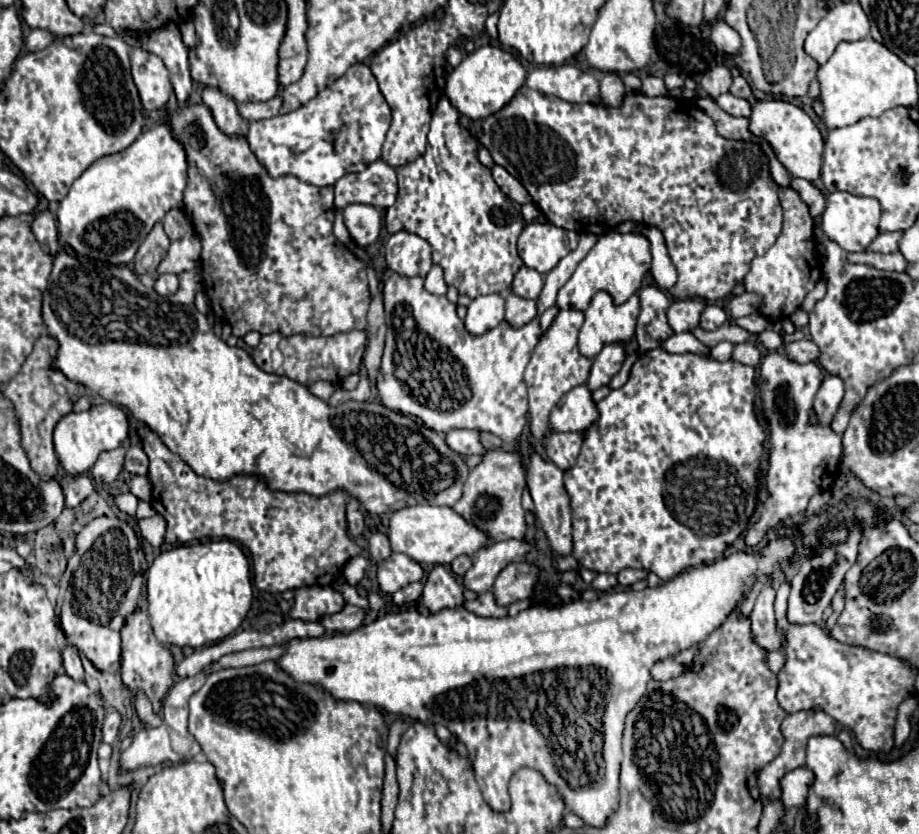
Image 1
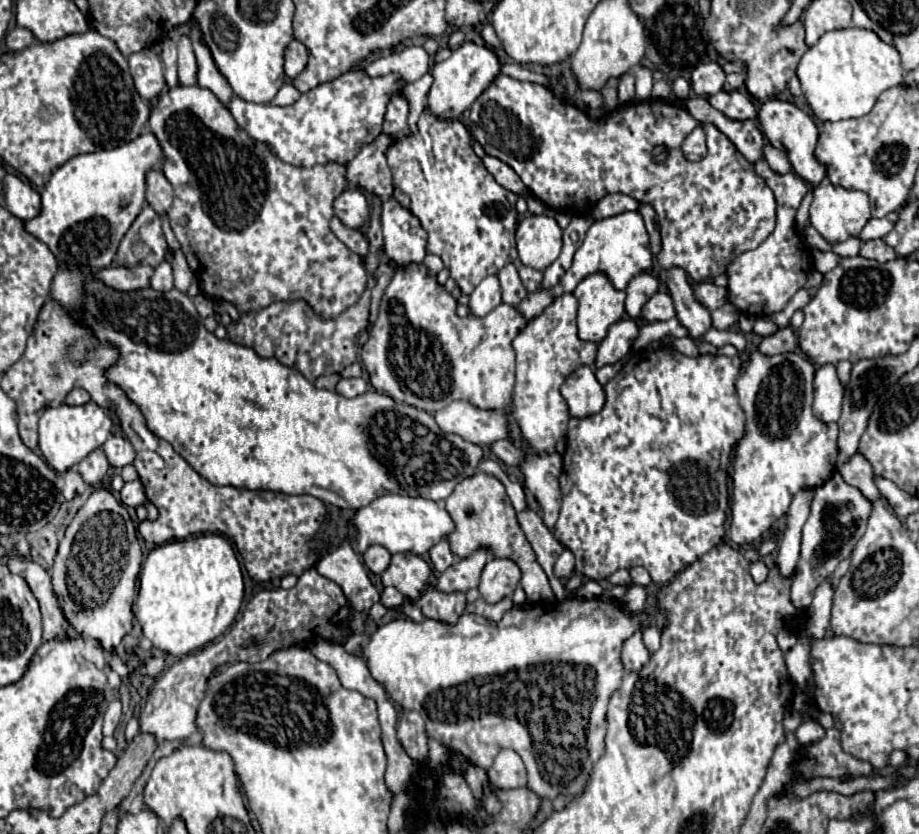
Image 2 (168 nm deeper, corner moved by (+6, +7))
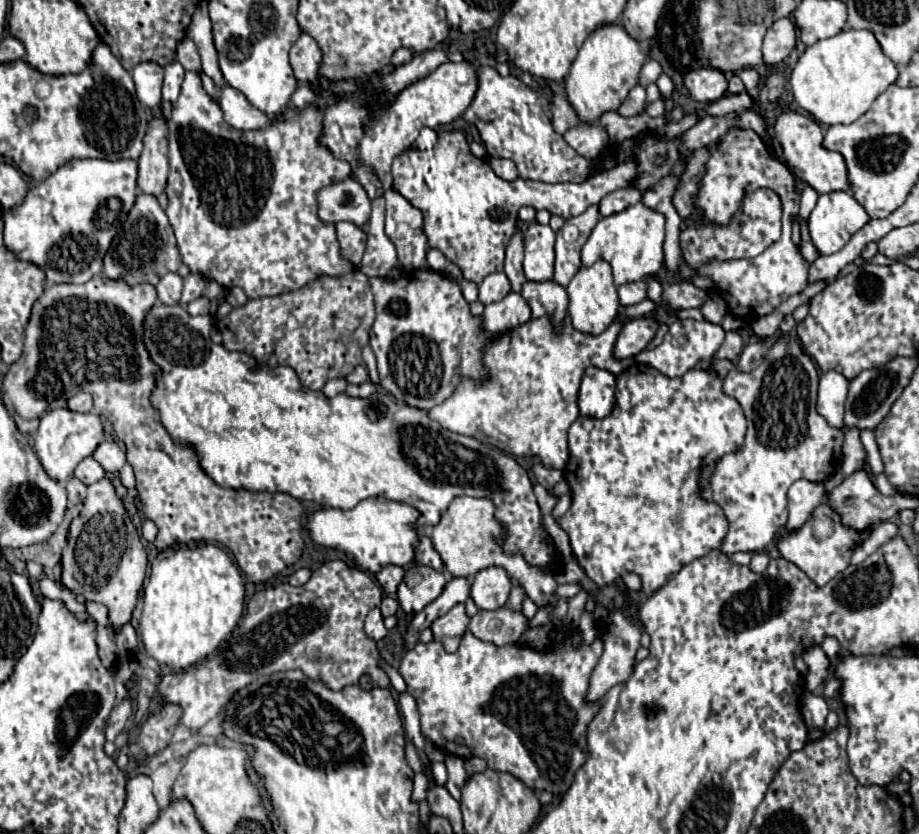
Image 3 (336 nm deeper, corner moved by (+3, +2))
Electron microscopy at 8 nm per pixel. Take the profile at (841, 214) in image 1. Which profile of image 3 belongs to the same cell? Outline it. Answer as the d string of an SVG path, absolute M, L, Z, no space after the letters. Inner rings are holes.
M833 191L833 193L823 193L819 195L819 201L815 205L815 209L811 211L809 217L809 233L813 239L813 245L819 249L819 253L823 255L831 255L837 253L845 247L845 243L863 227L869 223L869 215L863 209L863 205L859 205L853 195L849 191Z

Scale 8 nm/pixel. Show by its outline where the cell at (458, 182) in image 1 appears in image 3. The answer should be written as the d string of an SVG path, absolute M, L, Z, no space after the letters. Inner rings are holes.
M439 131L433 149L407 149L393 161L393 189L423 213L429 247L439 249L463 271L467 281L477 285L489 273L503 271L505 249L515 233L519 207L547 207L549 213L571 219L585 213L587 207L597 205L607 193L631 185L633 175L633 163L625 163L625 167L613 167L613 171L593 175L593 179L585 183L547 185L523 179L503 181L493 173L487 161L471 155L469 143L461 131Z

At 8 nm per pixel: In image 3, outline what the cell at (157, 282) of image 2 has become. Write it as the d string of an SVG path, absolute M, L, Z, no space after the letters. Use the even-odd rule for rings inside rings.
M167 273L159 283L157 283L157 295L161 303L179 303L181 289L183 289L183 279L177 273Z

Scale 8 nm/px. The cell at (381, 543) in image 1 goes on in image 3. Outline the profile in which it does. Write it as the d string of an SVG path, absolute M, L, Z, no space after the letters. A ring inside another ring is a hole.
M387 565L387 567L383 567L383 569L375 575L375 579L377 579L377 583L383 587L385 593L395 593L397 585L399 585L401 579L403 579L403 573L405 573L403 567Z

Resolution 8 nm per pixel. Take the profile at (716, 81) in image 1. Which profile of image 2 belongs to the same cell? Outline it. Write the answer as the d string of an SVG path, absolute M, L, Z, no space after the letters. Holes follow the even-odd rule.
M716 62L700 64L692 72L692 88L698 96L710 96L710 94L716 94L722 90L724 78L726 78L726 74Z

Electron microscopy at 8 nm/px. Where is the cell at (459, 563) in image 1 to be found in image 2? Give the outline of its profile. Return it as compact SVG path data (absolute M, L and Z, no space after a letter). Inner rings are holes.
M446 540L434 544L428 554L430 554L430 560L432 560L432 564L434 564L434 570L436 570L438 574L444 572L444 570L454 562L454 554L450 552L450 546L448 546Z

